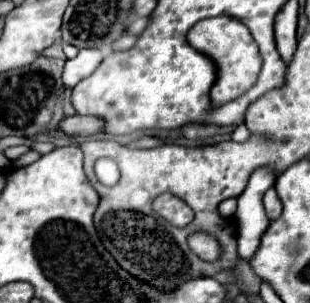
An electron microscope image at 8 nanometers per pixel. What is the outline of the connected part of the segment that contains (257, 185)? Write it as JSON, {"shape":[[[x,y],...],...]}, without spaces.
{"shape":[[[259,167],[255,169],[255,173],[251,173],[245,191],[241,193],[241,197],[237,198],[237,213],[235,213],[237,233],[239,233],[237,251],[239,257],[246,261],[255,255],[261,243],[261,237],[271,223],[261,199],[263,199],[263,193],[273,187],[275,179],[277,177],[269,167],[267,169]]]}

